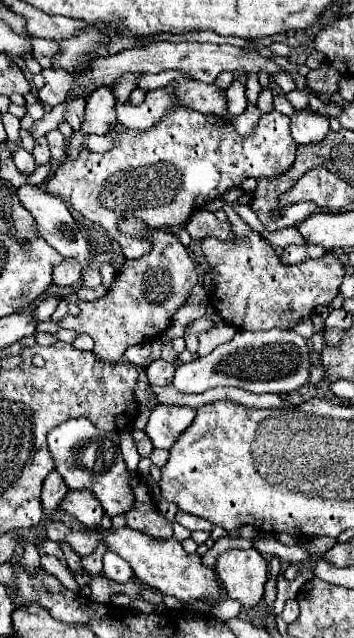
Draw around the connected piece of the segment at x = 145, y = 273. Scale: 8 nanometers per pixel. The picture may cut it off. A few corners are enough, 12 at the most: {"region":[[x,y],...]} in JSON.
{"region":[[133,216],[147,236],[103,298],[79,302],[59,328],[89,334],[101,362],[165,334],[197,284],[173,232]]}

